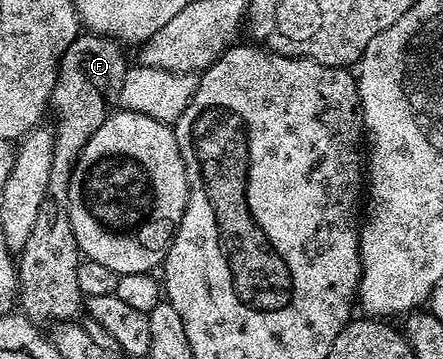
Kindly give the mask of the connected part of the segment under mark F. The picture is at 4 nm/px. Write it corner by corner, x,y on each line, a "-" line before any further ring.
82,32
69,45
59,66
58,79
50,97
52,114
54,110
58,117
58,126
54,130
52,176
48,176
48,192
44,204
40,204
32,236
28,236
17,263
21,309
39,328
46,322
75,319
81,302
82,305
84,302
77,272
82,253
76,244
70,219
70,181
84,144
88,144
92,132
96,132
118,106
118,93
128,69
126,54
122,50
125,50
123,43
116,38

